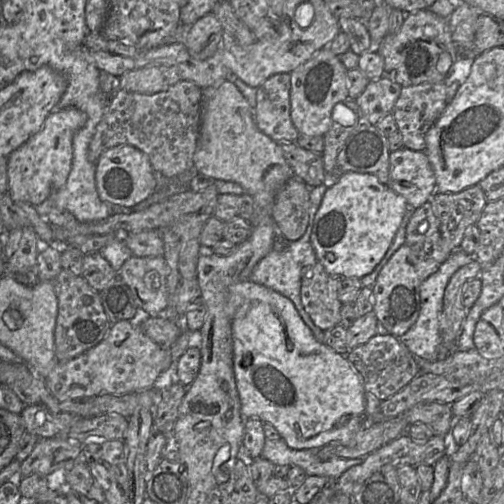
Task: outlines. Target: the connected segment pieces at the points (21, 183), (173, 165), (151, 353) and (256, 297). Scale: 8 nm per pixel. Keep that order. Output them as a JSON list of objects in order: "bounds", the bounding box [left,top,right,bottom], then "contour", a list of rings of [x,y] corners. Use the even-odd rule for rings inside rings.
[{"bounds":[8,107,87,206],"contour":[[[76,107],[55,109],[42,128],[8,157],[8,193],[15,201],[37,206],[67,182],[73,160],[73,137],[87,121],[87,115]]]},{"bounds":[88,79,202,178],"contour":[[[182,79],[167,90],[141,94],[118,89],[110,98],[107,110],[88,147],[88,158],[97,164],[101,154],[112,147],[129,144],[150,159],[155,171],[167,178],[194,170],[194,154],[201,122],[202,89]]]},{"bounds":[43,320,170,402],"contour":[[[129,320],[113,323],[97,345],[71,360],[57,361],[43,378],[46,387],[59,402],[153,388],[161,373],[170,367],[170,350],[162,349],[139,327]]]},{"bounds":[230,281,364,450],"contour":[[[252,281],[230,286],[233,371],[243,422],[258,417],[272,424],[296,450],[320,449],[333,441],[350,441],[364,428],[363,382],[346,356],[319,342],[293,302]]]}]

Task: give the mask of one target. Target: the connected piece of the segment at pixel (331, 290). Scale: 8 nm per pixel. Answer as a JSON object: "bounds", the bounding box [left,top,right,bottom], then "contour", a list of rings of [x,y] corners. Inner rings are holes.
{"bounds":[301,261,342,331],"contour":[[[317,261],[302,278],[301,302],[313,323],[323,331],[340,324],[342,303],[338,298],[340,278],[331,276]]]}

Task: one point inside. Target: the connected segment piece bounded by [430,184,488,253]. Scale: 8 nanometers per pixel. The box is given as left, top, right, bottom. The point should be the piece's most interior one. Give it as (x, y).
(457, 212)

